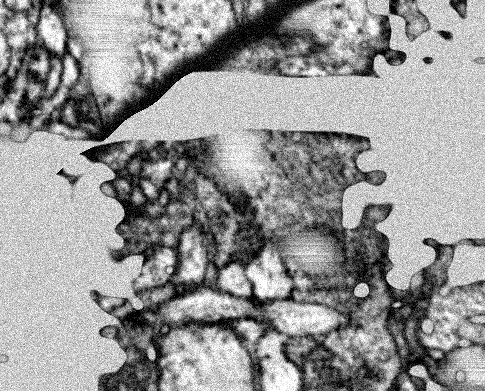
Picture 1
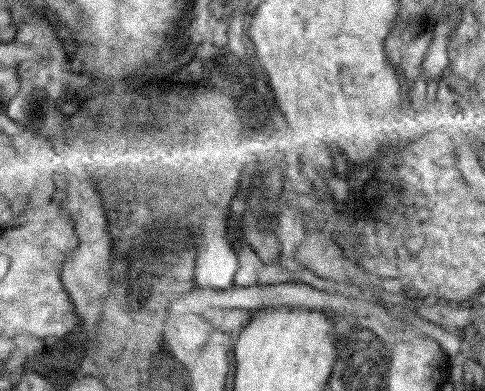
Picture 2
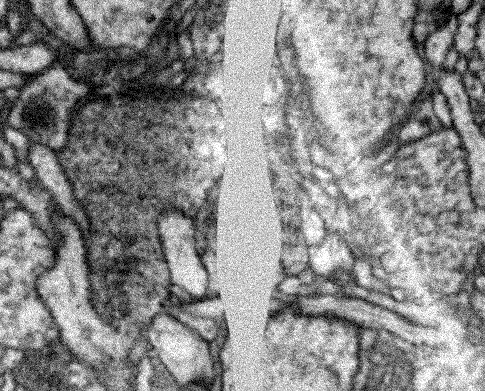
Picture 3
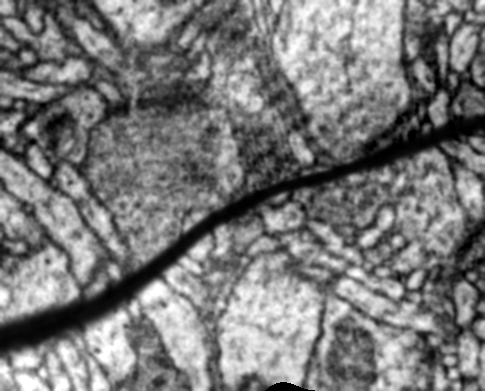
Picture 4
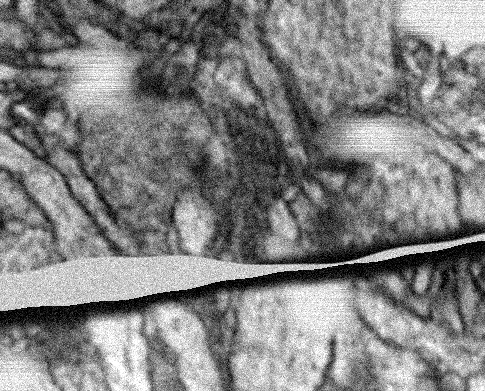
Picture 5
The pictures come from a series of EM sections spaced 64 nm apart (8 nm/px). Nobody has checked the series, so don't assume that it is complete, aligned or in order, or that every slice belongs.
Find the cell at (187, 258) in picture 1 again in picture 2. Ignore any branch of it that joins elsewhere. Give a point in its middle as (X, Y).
(291, 232)

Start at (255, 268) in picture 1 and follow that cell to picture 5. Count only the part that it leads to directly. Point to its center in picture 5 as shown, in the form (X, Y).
(195, 216)

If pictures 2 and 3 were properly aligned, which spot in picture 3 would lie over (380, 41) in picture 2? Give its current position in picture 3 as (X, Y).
(405, 32)

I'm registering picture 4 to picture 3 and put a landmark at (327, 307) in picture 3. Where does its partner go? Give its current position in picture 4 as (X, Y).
(286, 275)

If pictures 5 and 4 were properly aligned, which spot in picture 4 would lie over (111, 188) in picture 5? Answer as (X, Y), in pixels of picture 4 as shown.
(122, 212)

